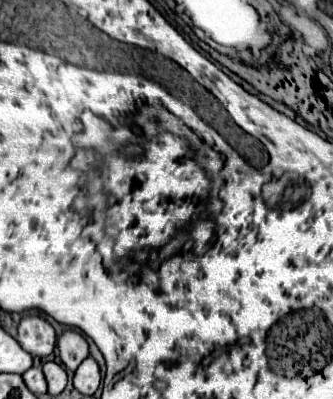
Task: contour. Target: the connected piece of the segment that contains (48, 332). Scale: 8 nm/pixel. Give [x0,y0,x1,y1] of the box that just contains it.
[16,315,56,357]

